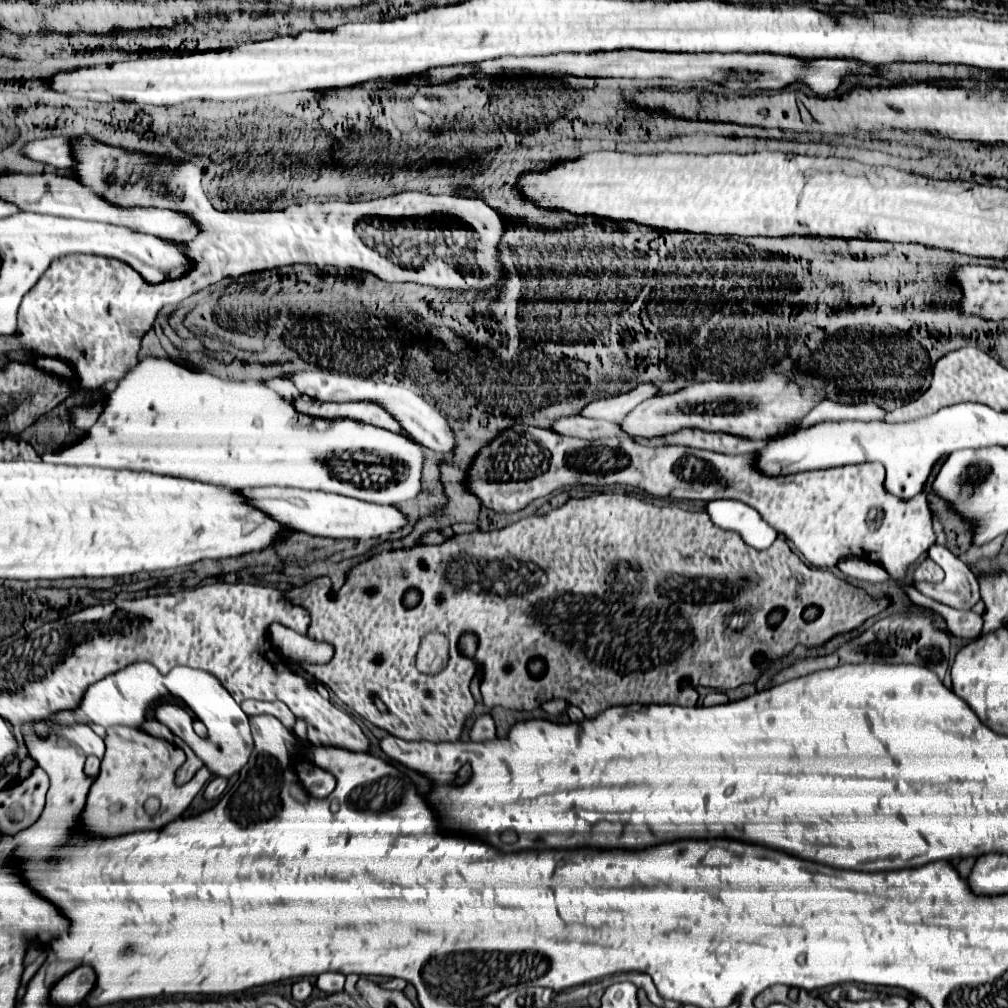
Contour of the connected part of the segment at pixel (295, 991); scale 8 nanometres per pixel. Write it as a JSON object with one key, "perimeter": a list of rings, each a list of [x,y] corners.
{"perimeter":[[[298,980],[294,986],[292,986],[292,996],[294,1000],[306,1000],[312,992],[312,984],[308,980]]]}

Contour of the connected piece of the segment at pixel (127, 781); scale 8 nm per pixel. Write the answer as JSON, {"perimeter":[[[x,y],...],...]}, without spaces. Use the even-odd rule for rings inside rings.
{"perimeter":[[[114,726],[108,728],[106,754],[102,758],[100,774],[88,790],[86,804],[80,812],[78,832],[90,838],[110,838],[110,836],[124,836],[138,830],[158,830],[166,826],[166,822],[176,820],[192,802],[192,798],[202,792],[206,782],[212,778],[206,768],[200,768],[188,784],[176,786],[174,772],[184,764],[186,756],[182,748],[148,736],[146,732],[130,726]],[[156,796],[160,798],[160,810],[156,816],[146,814],[144,802]]]}

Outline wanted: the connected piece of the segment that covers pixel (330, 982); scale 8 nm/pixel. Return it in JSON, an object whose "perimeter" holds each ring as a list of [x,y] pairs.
{"perimeter":[[[324,972],[324,974],[318,976],[316,986],[322,992],[328,992],[328,994],[342,992],[344,990],[344,974],[340,974],[340,972]]]}

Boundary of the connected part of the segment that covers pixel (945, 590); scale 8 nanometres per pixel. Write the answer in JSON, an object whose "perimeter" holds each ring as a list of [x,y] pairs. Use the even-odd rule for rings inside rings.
{"perimeter":[[[932,546],[928,550],[928,556],[946,572],[946,578],[938,584],[932,582],[914,582],[914,588],[922,592],[924,596],[934,598],[936,602],[942,602],[946,606],[952,606],[956,610],[968,610],[980,600],[978,582],[972,570],[954,556],[950,550],[942,546]]]}

